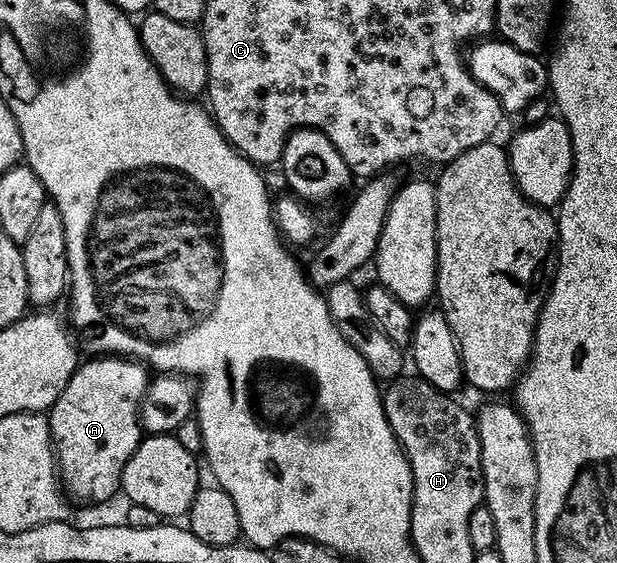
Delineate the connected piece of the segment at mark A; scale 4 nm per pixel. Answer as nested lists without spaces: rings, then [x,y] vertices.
[[[101,354],[78,367],[63,394],[59,394],[53,407],[48,409],[59,476],[64,491],[72,499],[74,496],[77,500],[109,500],[118,495],[125,464],[143,439],[139,401],[150,379],[144,363],[124,356]]]

